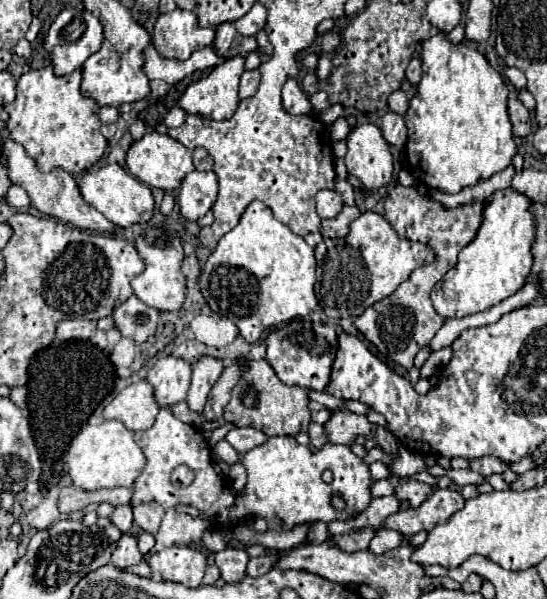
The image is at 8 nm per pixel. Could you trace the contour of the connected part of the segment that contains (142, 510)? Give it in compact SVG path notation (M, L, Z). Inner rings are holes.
M149 502L149 504L133 504L133 518L135 524L141 526L145 532L155 534L161 520L165 516L165 508L161 508L157 502Z

